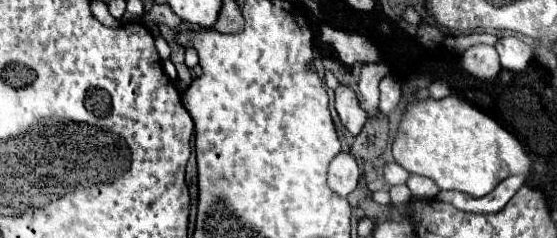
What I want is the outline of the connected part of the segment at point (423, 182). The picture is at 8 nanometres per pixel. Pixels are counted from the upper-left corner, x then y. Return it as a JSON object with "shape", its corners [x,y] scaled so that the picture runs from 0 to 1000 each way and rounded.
{"shape":[[[738,731],[731,756],[731,782],[745,832],[781,832],[781,815],[788,807],[777,756],[752,731]]]}

